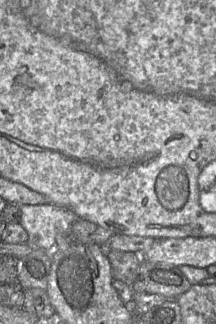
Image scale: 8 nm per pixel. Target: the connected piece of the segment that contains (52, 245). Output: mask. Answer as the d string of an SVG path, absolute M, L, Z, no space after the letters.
M50 203L19 206L20 224L28 233L27 244L34 249L51 252L56 248L56 235L72 236L72 224L79 219L69 209Z

